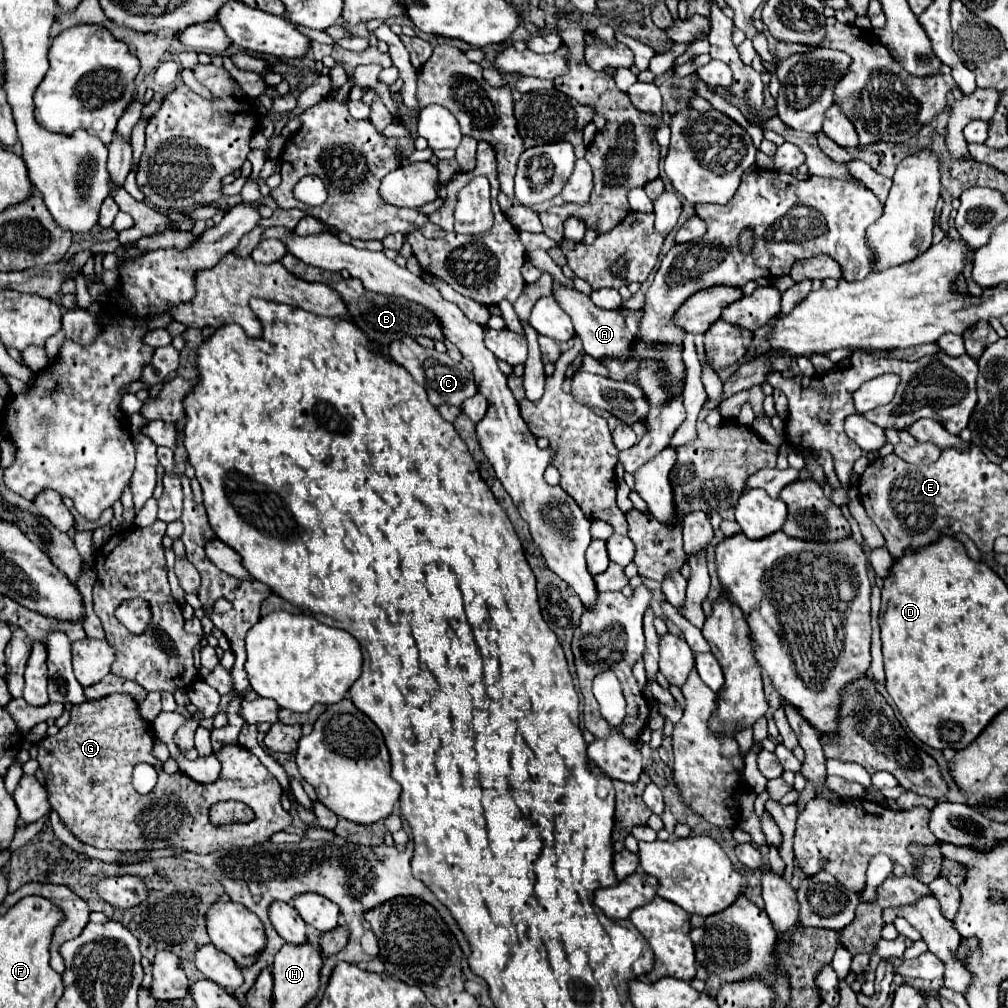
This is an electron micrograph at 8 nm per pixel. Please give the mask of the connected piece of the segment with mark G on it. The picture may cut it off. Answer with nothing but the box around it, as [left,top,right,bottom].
[38,694,292,854]

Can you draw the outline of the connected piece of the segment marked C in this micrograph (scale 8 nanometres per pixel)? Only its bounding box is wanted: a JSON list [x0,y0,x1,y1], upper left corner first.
[388,336,476,406]

